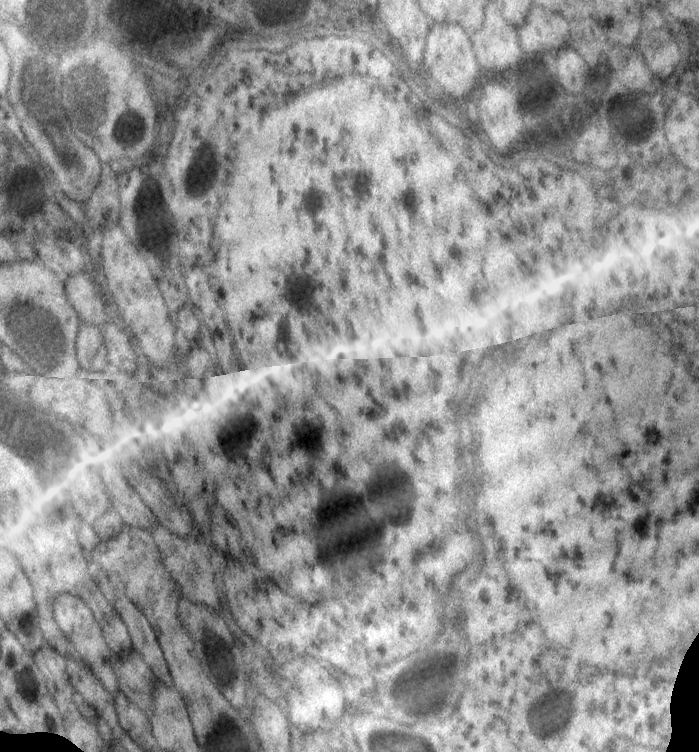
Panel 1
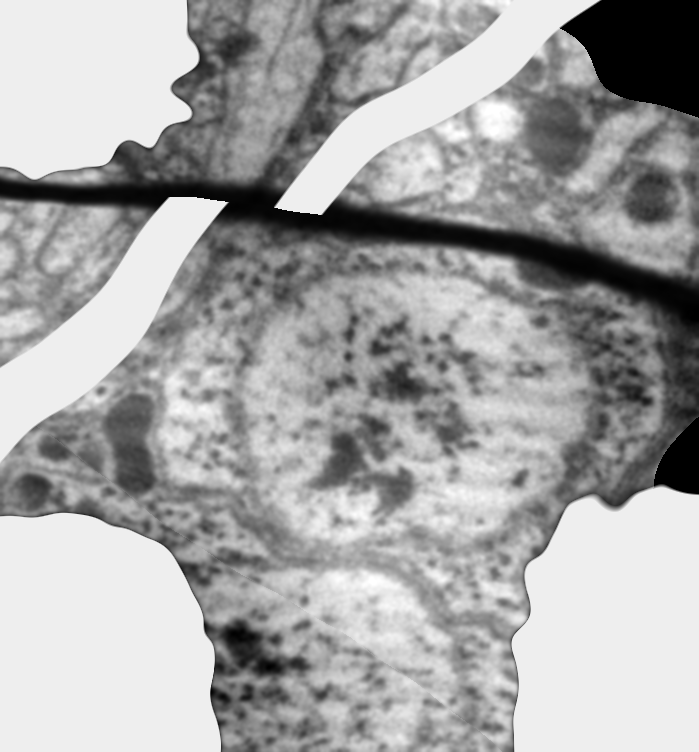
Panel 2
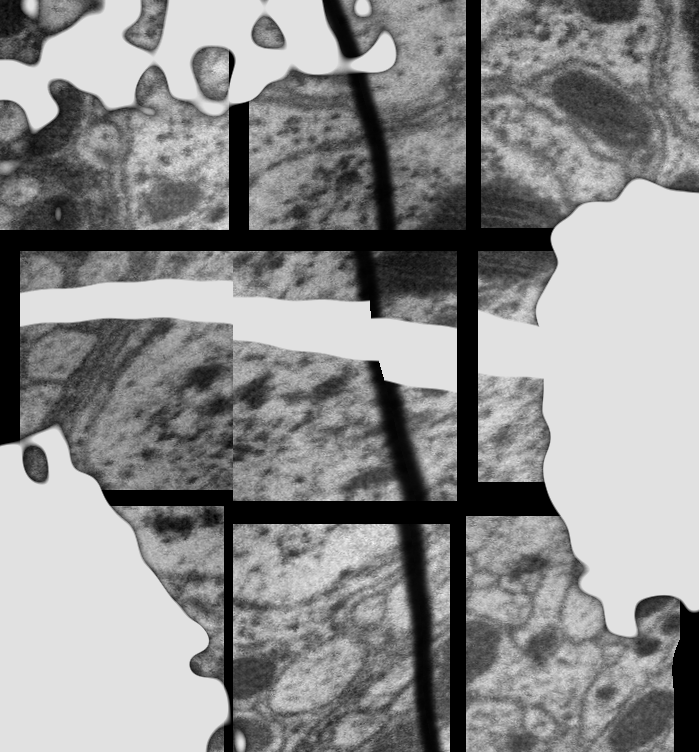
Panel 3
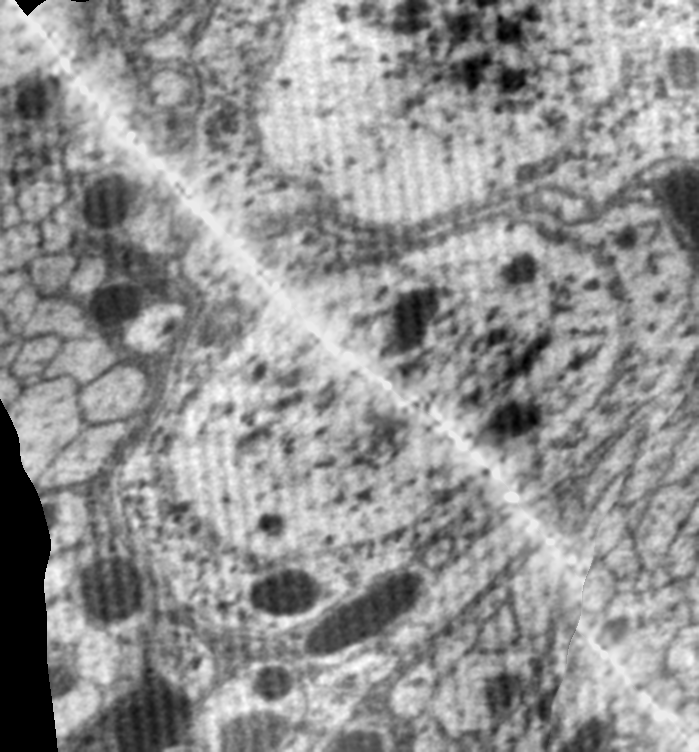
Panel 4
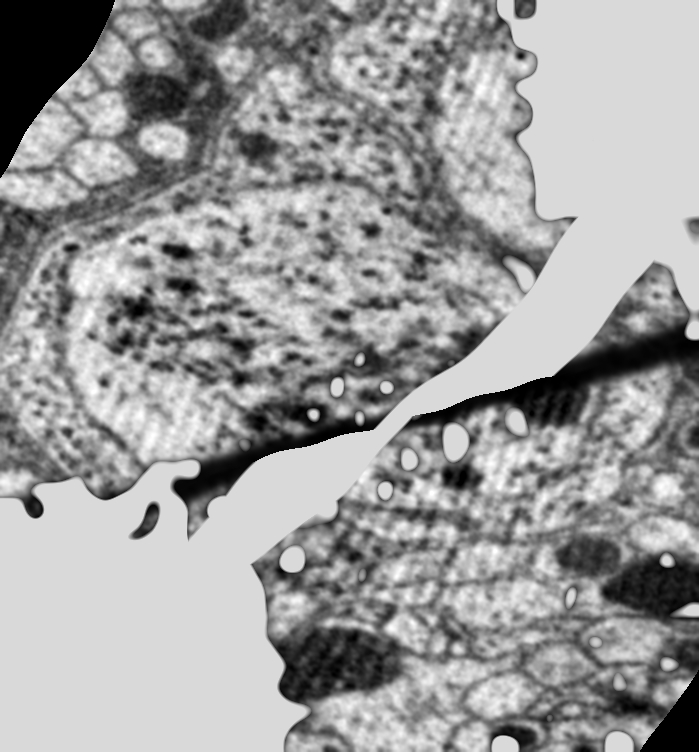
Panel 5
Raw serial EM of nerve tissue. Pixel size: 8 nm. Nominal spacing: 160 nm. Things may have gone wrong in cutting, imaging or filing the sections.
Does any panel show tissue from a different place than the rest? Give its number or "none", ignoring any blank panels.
none

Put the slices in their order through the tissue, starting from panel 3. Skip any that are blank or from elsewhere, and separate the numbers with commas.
3, 5, 1, 4, 2

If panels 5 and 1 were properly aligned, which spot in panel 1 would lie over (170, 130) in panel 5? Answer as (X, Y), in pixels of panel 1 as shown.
(508, 105)

